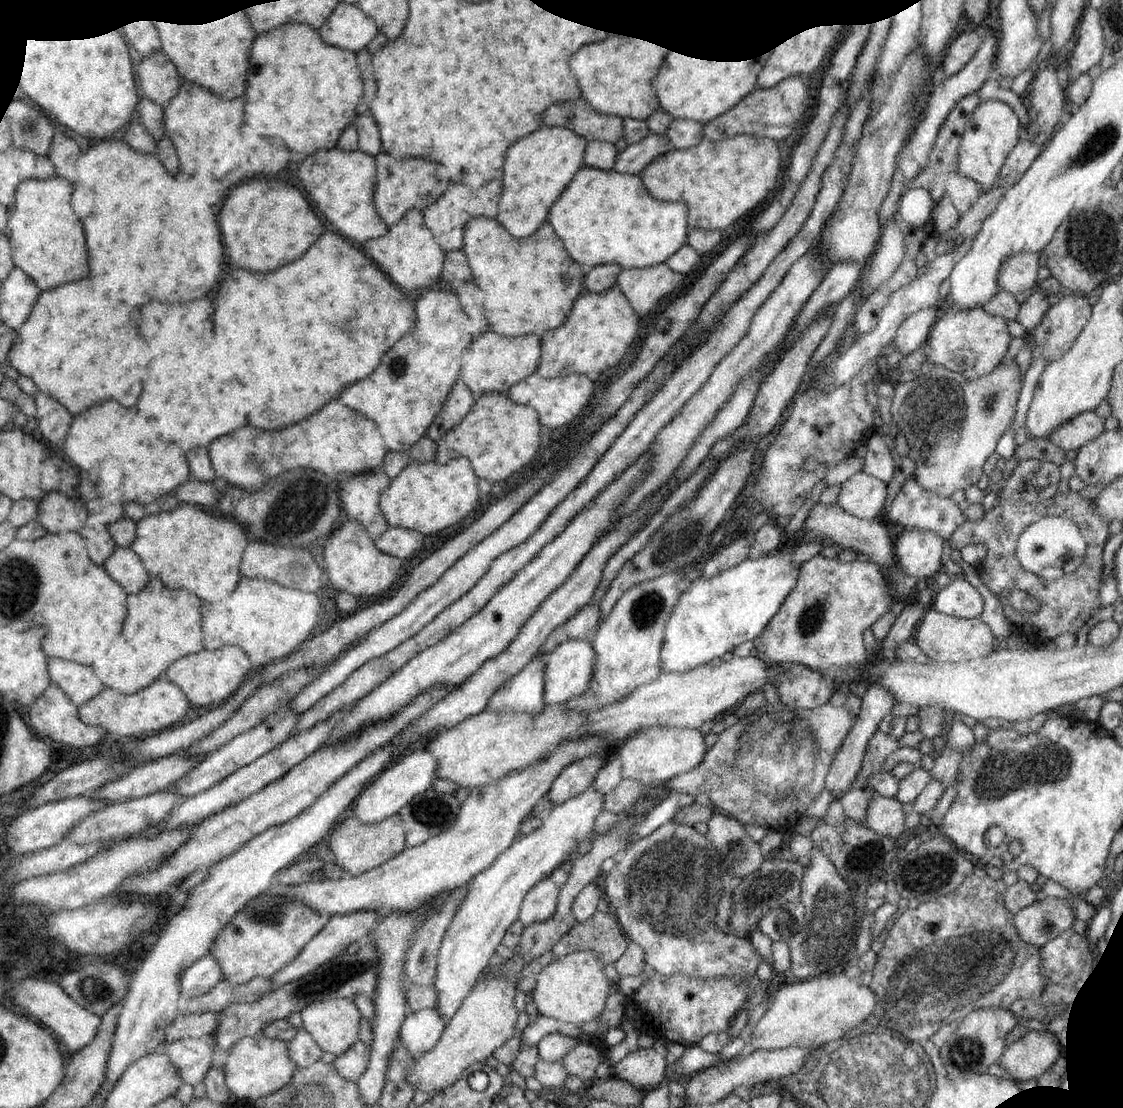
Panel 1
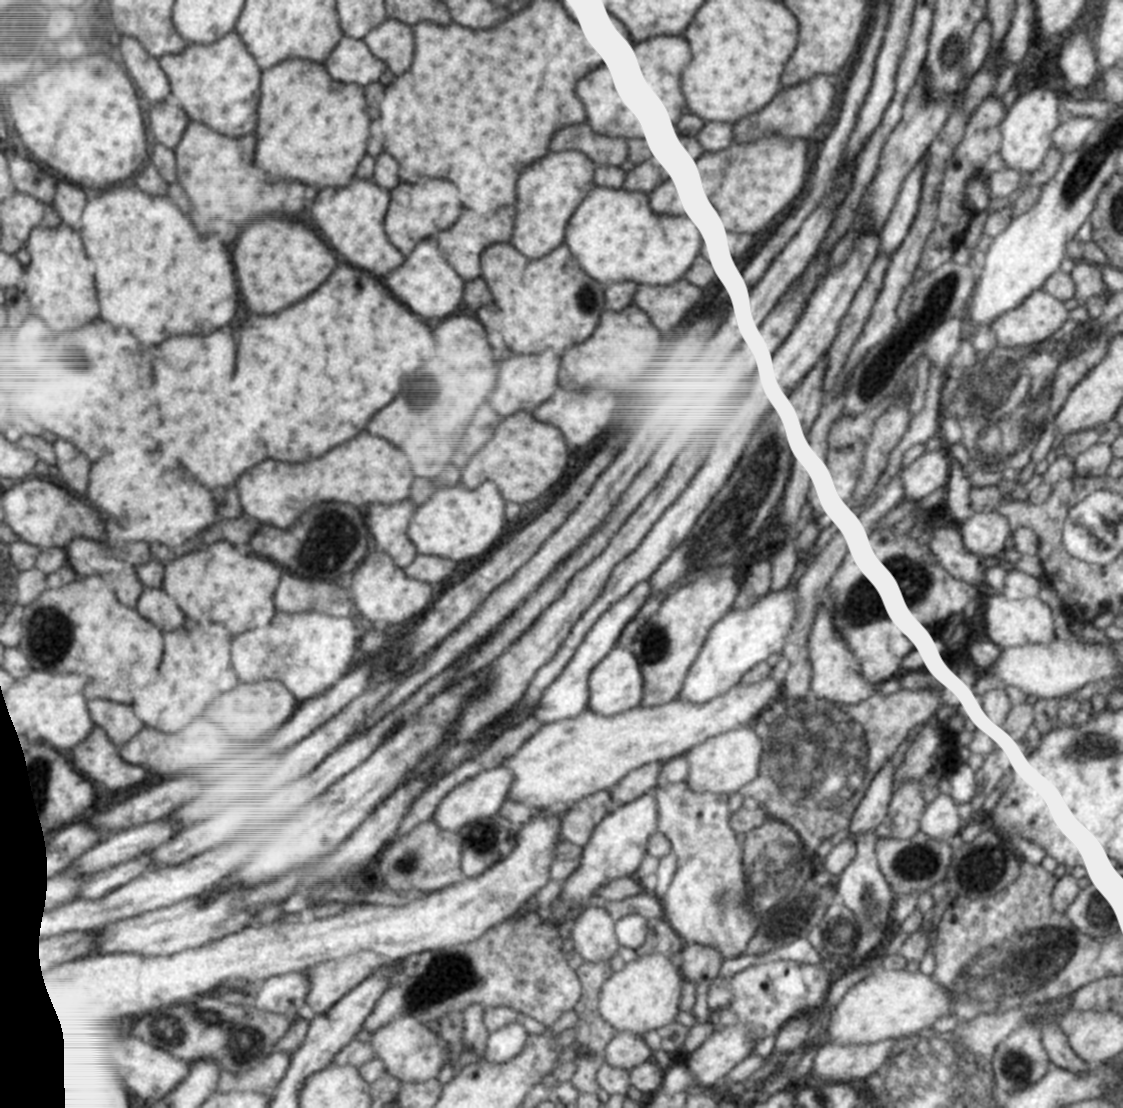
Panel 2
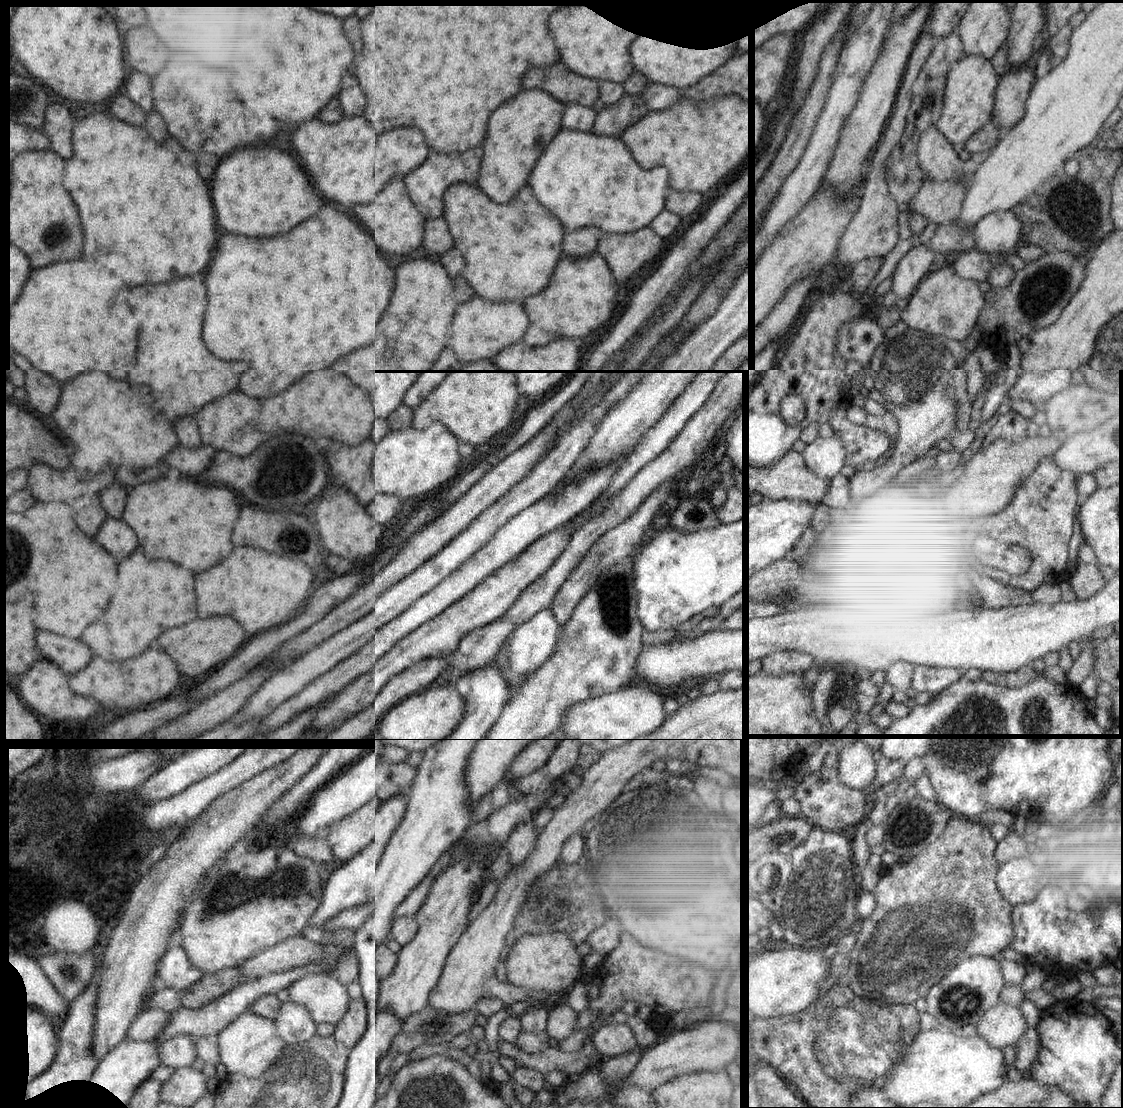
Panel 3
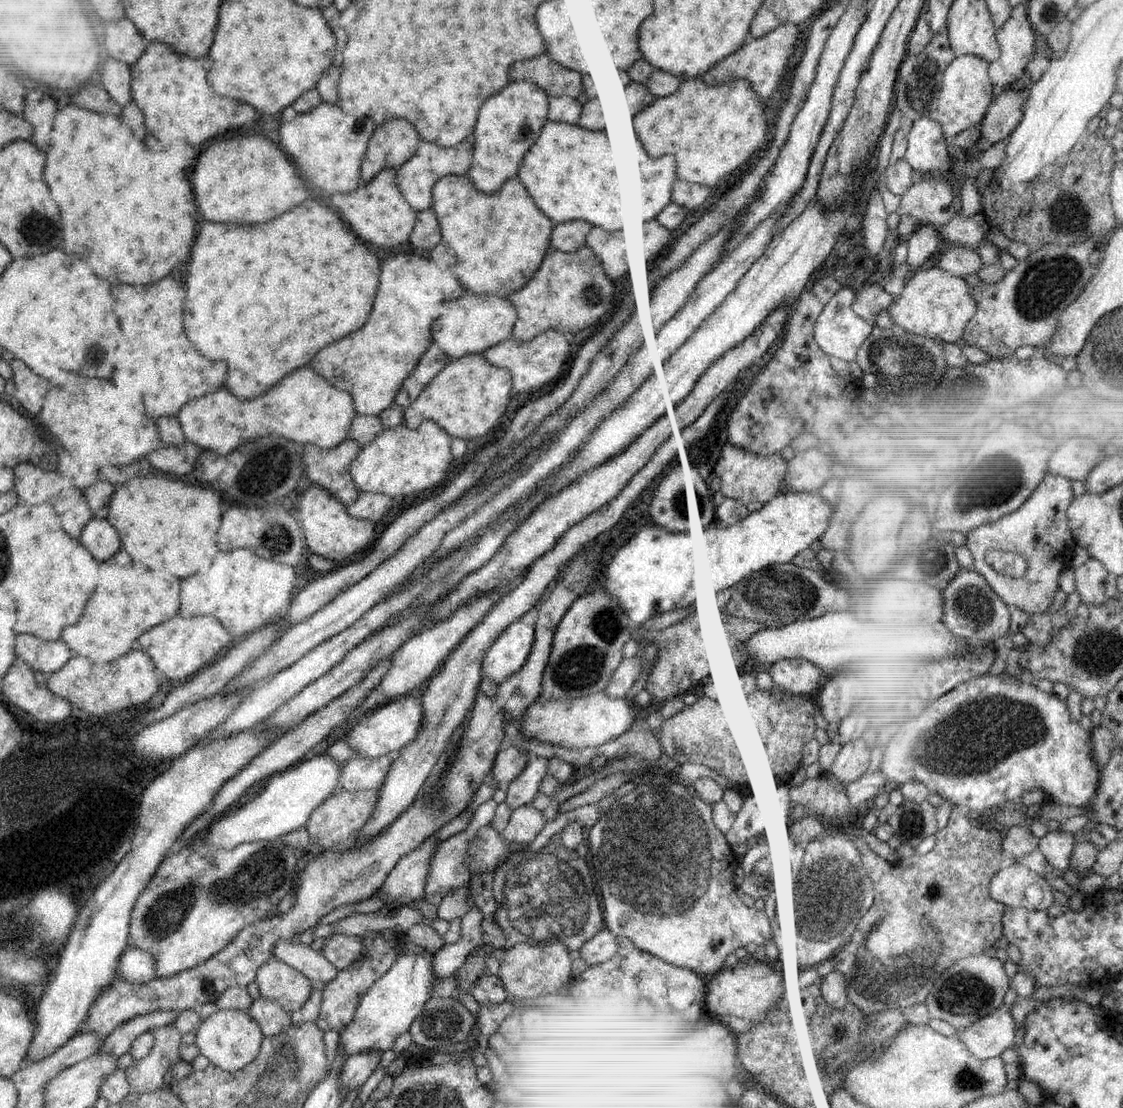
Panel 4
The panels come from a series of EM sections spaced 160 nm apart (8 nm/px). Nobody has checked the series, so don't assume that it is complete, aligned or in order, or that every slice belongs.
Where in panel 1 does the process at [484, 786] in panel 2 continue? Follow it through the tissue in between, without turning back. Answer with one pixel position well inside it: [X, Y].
[395, 787]

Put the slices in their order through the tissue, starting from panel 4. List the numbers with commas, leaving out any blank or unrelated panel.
4, 3, 1, 2

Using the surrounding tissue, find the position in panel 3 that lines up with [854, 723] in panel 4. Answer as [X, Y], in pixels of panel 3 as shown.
[841, 720]

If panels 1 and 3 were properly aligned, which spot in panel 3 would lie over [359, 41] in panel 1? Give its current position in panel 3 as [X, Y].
[351, 14]

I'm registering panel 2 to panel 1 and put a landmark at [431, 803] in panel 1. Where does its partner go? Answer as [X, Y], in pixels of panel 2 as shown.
[474, 826]

